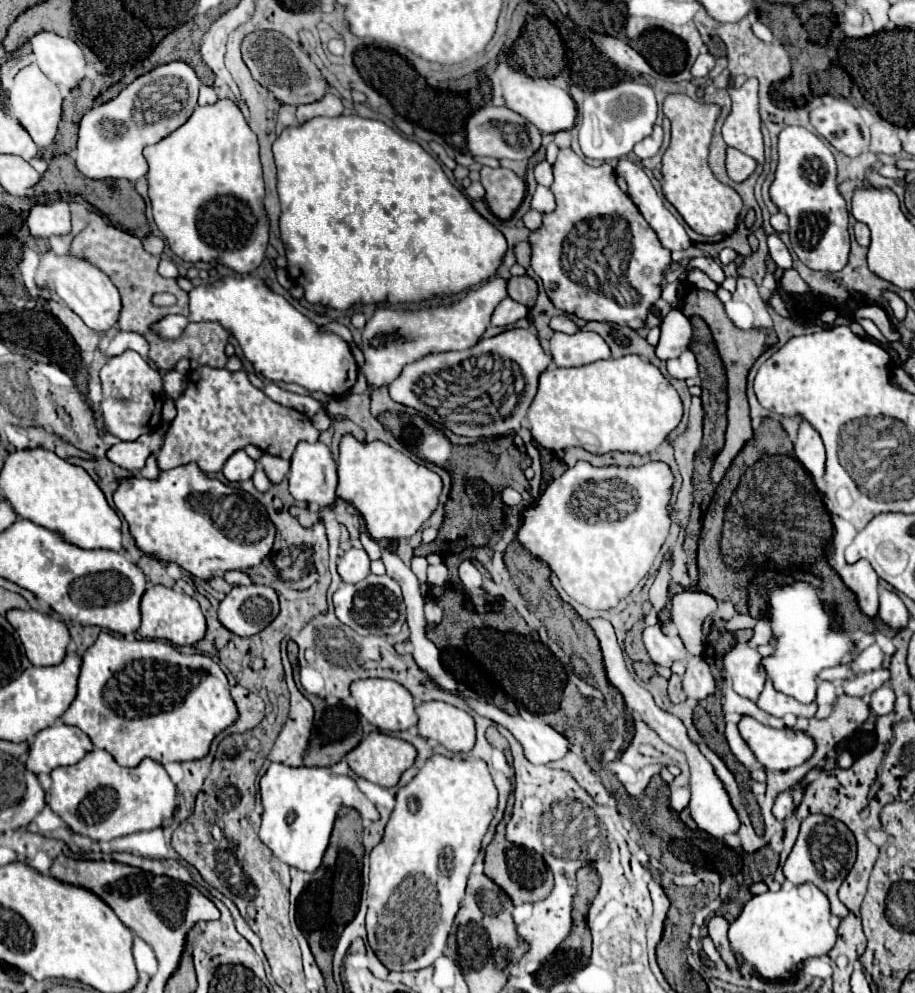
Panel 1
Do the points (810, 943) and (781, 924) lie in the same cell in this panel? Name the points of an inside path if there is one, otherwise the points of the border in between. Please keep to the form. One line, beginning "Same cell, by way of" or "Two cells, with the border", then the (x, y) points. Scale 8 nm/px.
Same cell, by way of (796, 931)

